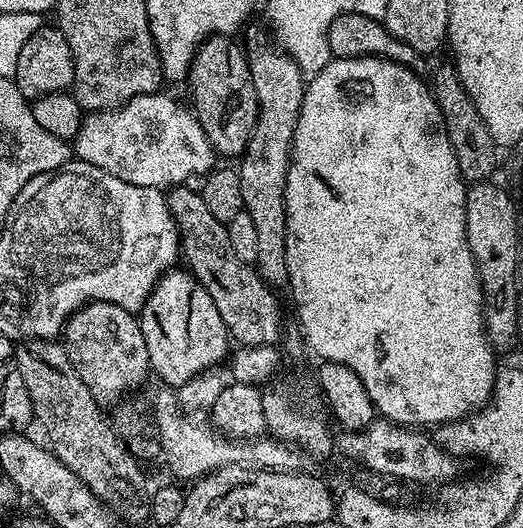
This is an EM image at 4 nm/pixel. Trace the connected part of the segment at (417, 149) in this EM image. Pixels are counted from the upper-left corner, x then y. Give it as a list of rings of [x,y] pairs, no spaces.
[[[369,55],[368,57],[356,57],[355,59],[331,58],[330,64],[307,82],[304,101],[300,105],[300,113],[296,121],[294,139],[290,142],[290,168],[286,178],[286,264],[288,265],[288,277],[290,278],[288,292],[290,291],[291,297],[294,298],[294,311],[298,314],[296,322],[302,328],[305,346],[307,348],[311,347],[319,355],[317,357],[319,360],[327,363],[348,365],[348,369],[352,369],[352,373],[356,373],[356,377],[360,377],[361,384],[368,391],[368,397],[374,402],[375,412],[381,418],[388,420],[389,423],[399,423],[401,427],[413,427],[415,429],[430,429],[426,427],[431,427],[431,429],[437,429],[443,423],[455,423],[458,419],[467,418],[481,411],[490,402],[490,395],[494,392],[494,372],[496,370],[494,358],[496,358],[496,352],[490,346],[486,336],[486,322],[482,316],[482,286],[480,285],[480,277],[466,236],[466,189],[468,184],[462,178],[458,162],[452,153],[452,145],[448,141],[448,133],[438,104],[434,101],[433,90],[428,86],[427,80],[425,83],[418,74],[417,70],[405,67],[403,63],[393,63],[391,59],[381,59],[375,55]]]

